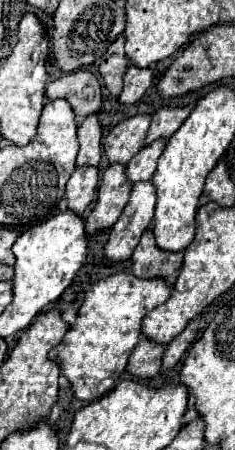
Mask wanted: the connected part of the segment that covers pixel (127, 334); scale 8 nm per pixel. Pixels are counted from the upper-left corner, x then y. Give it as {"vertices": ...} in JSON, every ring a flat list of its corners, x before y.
{"vertices":[[130,271,100,279,84,299,78,311,78,319,70,333,58,347,50,351,54,361,60,361,62,373,68,377,74,395,82,401,96,401,104,397,116,381,122,377,128,365,128,357,142,337,142,319,148,311,162,305,172,293,172,285,166,279,138,279]]}

